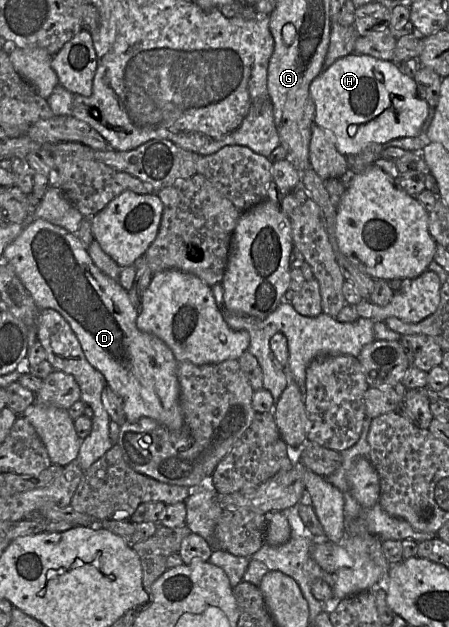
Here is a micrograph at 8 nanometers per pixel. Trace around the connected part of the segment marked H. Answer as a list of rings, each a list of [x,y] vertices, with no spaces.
[[[357,53],[323,69],[310,85],[310,96],[315,105],[314,123],[332,135],[344,156],[358,155],[374,143],[417,137],[430,108],[418,95],[414,78],[404,74],[399,64]]]

